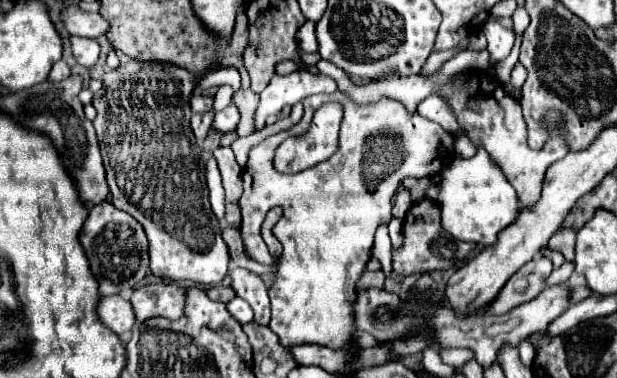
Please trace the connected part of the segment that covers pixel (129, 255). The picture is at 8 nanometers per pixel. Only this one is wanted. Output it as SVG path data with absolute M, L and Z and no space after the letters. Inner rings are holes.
M110 201L90 209L80 231L80 243L90 261L90 269L98 279L100 295L114 295L136 287L148 271L148 239L142 225L126 211L116 209Z

